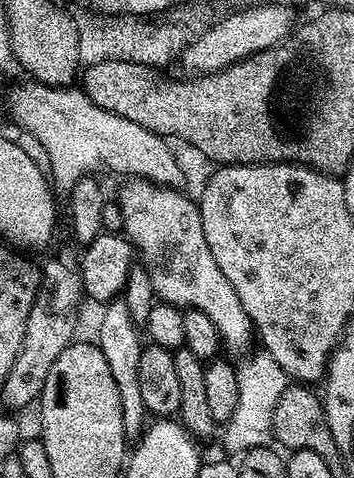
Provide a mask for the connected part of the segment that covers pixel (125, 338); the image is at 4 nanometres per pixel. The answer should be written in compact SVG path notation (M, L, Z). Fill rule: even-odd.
M115 300L105 303L102 319L98 322L96 344L112 368L112 377L116 379L116 388L120 388L120 408L124 412L124 432L127 439L137 440L142 437L148 415L144 408L144 399L140 396L140 356L144 349L144 338L139 327L132 320L125 301ZM139 334L139 335L138 335Z

